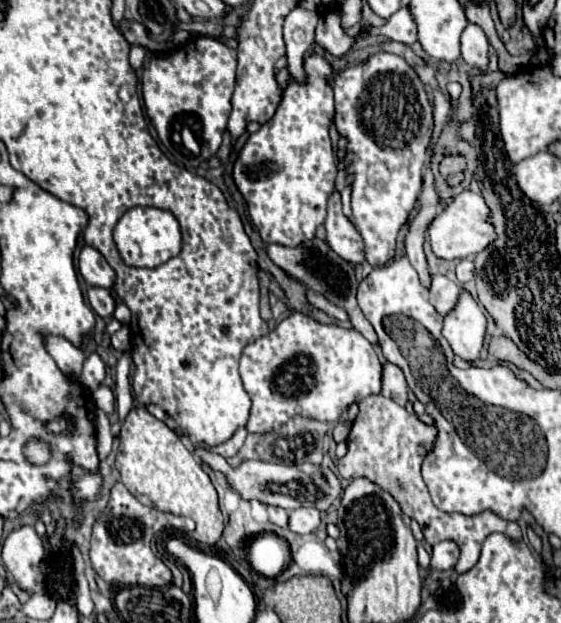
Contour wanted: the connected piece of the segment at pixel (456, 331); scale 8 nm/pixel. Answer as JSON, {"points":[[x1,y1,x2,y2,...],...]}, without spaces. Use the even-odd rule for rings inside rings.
{"points":[[458,298,454,308,444,316,442,336,452,346,454,354,474,362,486,334,486,316,474,298]]}

